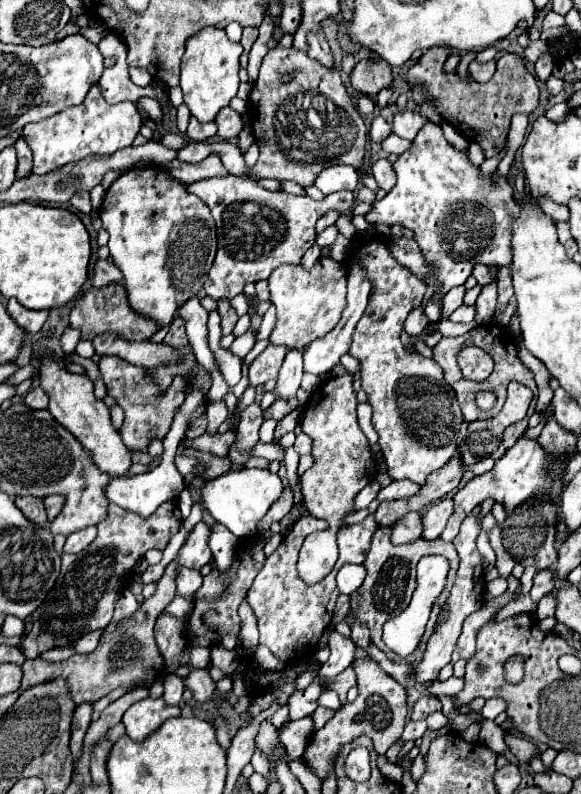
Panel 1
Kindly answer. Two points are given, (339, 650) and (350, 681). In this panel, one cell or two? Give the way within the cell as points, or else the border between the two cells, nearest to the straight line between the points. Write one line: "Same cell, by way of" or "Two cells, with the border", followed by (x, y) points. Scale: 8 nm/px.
Two cells, with the border (330, 692), (328, 687), (329, 682), (331, 682), (331, 680), (334, 680), (338, 675), (340, 675), (340, 673), (342, 673), (344, 669), (351, 666)

